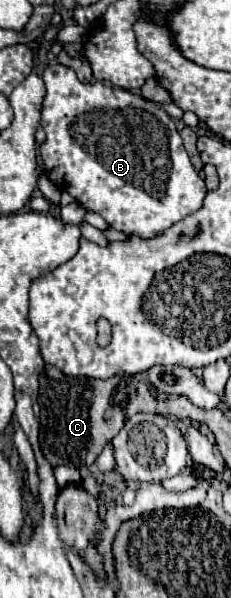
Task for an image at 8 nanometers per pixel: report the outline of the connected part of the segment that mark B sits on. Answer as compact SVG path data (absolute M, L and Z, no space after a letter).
M52 65L52 67L46 67L44 71L44 83L46 83L46 95L44 95L44 103L42 103L42 127L46 131L46 141L40 145L40 157L44 161L44 169L48 171L48 177L52 181L56 181L60 185L60 179L66 187L66 191L76 199L80 201L80 205L84 205L88 211L94 211L98 215L102 215L110 227L126 233L126 235L140 235L142 239L152 239L152 237L158 237L162 235L168 227L172 227L174 223L182 221L184 217L188 217L190 213L198 211L202 207L202 201L206 197L206 185L204 185L204 179L200 179L200 175L194 171L190 159L188 159L188 153L186 149L182 147L182 139L176 131L176 125L174 121L170 119L168 113L164 113L156 103L132 93L132 91L126 91L126 89L116 89L112 85L104 85L104 83L80 83L76 73L70 69L70 67L64 67L64 65Z

